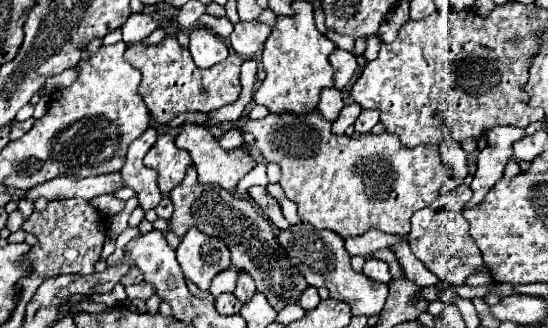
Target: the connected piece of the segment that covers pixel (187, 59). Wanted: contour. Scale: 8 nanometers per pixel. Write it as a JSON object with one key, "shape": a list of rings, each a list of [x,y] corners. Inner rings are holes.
{"shape":[[[166,36],[160,44],[142,46],[132,44],[124,52],[124,60],[142,72],[142,82],[138,94],[146,102],[150,114],[158,124],[168,124],[174,116],[182,112],[212,112],[226,104],[232,104],[240,96],[240,64],[242,58],[234,52],[230,56],[212,66],[212,68],[198,68],[192,62],[192,56],[186,48],[182,48],[176,36]]]}

